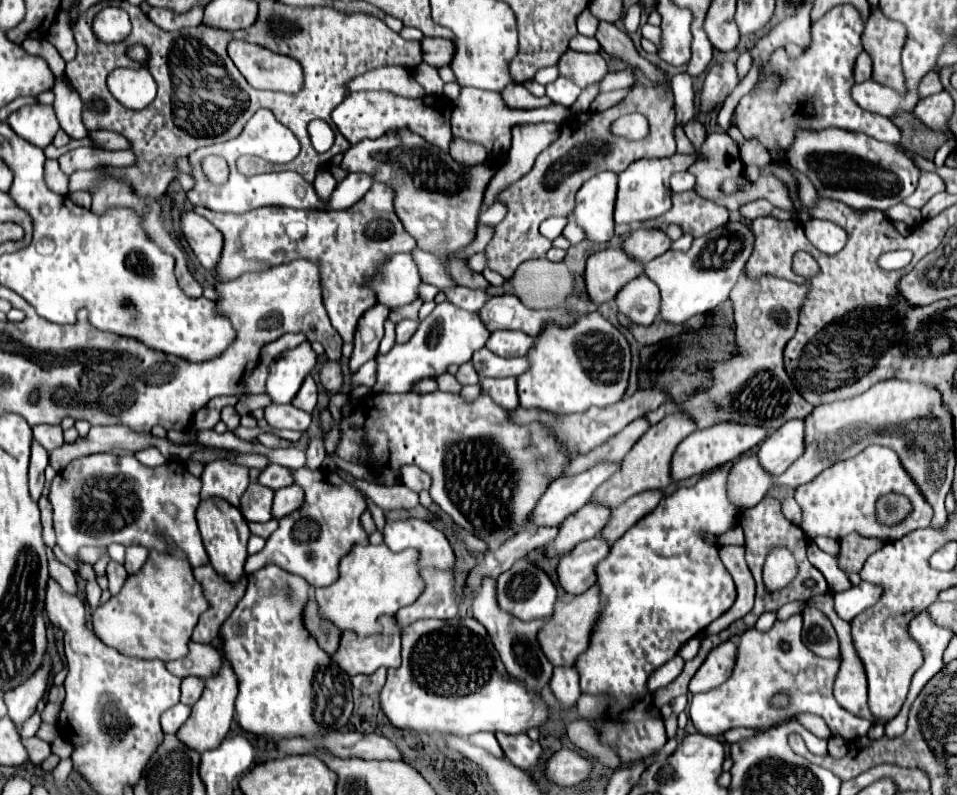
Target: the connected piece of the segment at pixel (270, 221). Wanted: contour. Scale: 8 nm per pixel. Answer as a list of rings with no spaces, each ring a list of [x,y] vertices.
[[[374,183],[370,191],[354,205],[354,209],[346,211],[316,211],[316,209],[292,209],[292,207],[258,207],[256,211],[248,211],[244,215],[232,215],[232,213],[216,213],[210,209],[198,207],[196,213],[206,217],[222,235],[224,235],[224,251],[222,259],[218,263],[218,279],[230,281],[240,277],[248,271],[262,271],[274,265],[288,263],[292,259],[312,259],[318,261],[320,273],[322,273],[322,293],[324,293],[324,305],[328,311],[328,317],[332,321],[332,327],[340,333],[342,339],[354,339],[356,323],[362,317],[364,311],[374,307],[378,303],[376,293],[372,291],[370,283],[374,275],[380,273],[382,265],[388,257],[394,253],[410,253],[416,249],[416,241],[394,211],[394,189],[388,183]]]

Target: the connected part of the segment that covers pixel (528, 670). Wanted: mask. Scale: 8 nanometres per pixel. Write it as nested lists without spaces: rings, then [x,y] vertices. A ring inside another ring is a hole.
[[[484,577],[480,587],[476,589],[476,595],[472,601],[472,613],[474,613],[474,619],[478,619],[486,627],[486,631],[492,635],[494,647],[500,653],[510,677],[520,679],[528,687],[534,687],[536,691],[540,691],[552,677],[552,663],[544,655],[540,641],[538,641],[538,633],[546,625],[546,619],[522,621],[522,619],[516,619],[516,617],[508,615],[506,611],[502,611],[500,605],[496,603],[496,579],[492,579],[492,577]]]

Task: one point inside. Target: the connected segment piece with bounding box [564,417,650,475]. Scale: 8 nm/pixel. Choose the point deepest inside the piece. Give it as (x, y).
(616, 448)

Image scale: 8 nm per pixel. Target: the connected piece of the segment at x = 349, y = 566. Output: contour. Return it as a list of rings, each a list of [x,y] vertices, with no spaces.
[[[386,543],[380,545],[356,545],[344,559],[340,561],[340,577],[336,583],[328,585],[326,589],[316,589],[316,601],[320,603],[320,611],[324,617],[328,617],[336,627],[342,631],[356,631],[358,635],[368,635],[374,631],[374,625],[378,625],[378,617],[382,613],[396,613],[398,609],[414,603],[420,593],[424,591],[424,579],[420,579],[420,555],[412,549],[404,549],[400,553],[390,551]]]

